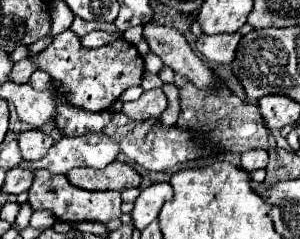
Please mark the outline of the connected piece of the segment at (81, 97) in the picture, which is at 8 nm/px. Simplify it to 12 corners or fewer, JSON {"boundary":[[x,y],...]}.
{"boundary":[[70,29],[38,65],[74,107],[108,111],[140,85],[128,41],[86,49]]}

